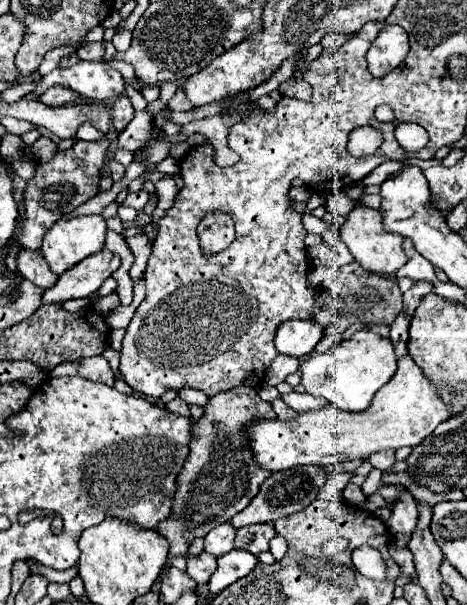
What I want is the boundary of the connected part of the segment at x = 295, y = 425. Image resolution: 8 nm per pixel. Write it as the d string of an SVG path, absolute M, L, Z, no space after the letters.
M410 355L398 359L398 371L372 399L368 411L340 411L336 405L300 413L294 419L256 419L246 427L248 445L256 463L268 473L300 465L342 465L352 459L368 459L376 451L416 447L444 419L450 417L448 405L438 397L438 389L428 383L426 375Z

